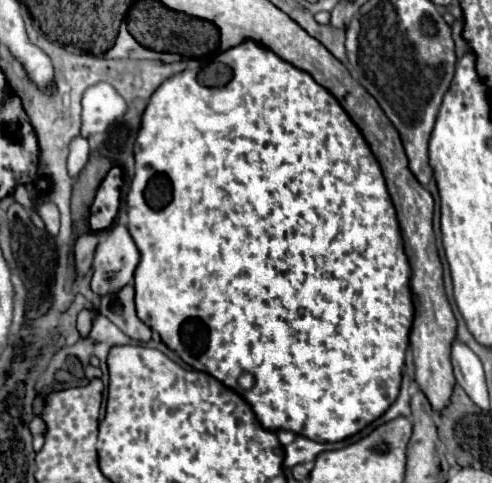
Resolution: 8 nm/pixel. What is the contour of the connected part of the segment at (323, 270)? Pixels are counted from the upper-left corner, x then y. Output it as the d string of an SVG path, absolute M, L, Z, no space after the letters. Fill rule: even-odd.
M245 40L221 52L209 64L187 68L165 80L147 104L135 142L135 176L127 194L127 214L127 230L135 236L133 240L141 257L135 270L137 316L191 368L207 372L225 386L239 390L263 428L273 432L291 430L319 442L339 442L377 420L395 402L415 314L409 284L411 268L403 252L395 208L373 152L341 104L307 72L281 60L255 40ZM243 372L255 378L251 390L241 390L237 384Z

